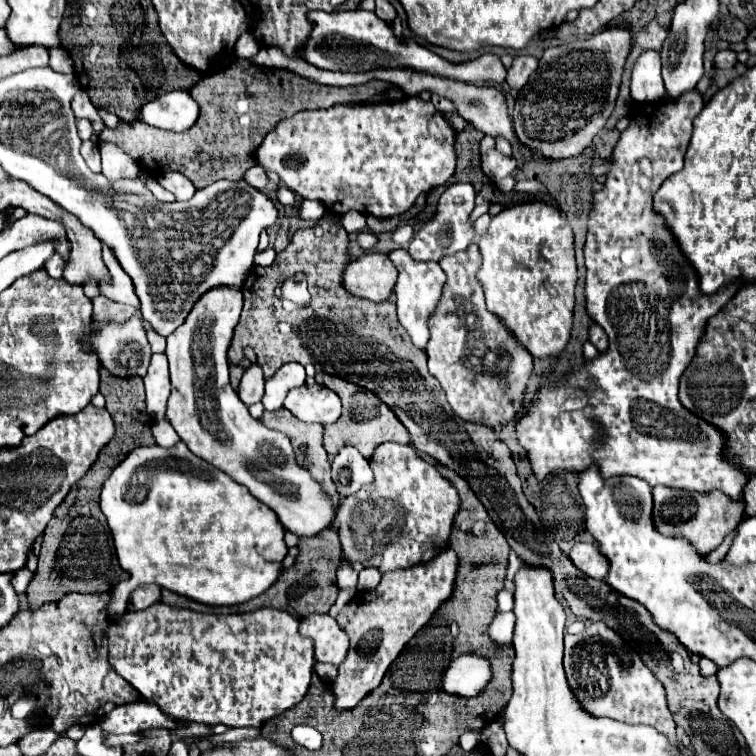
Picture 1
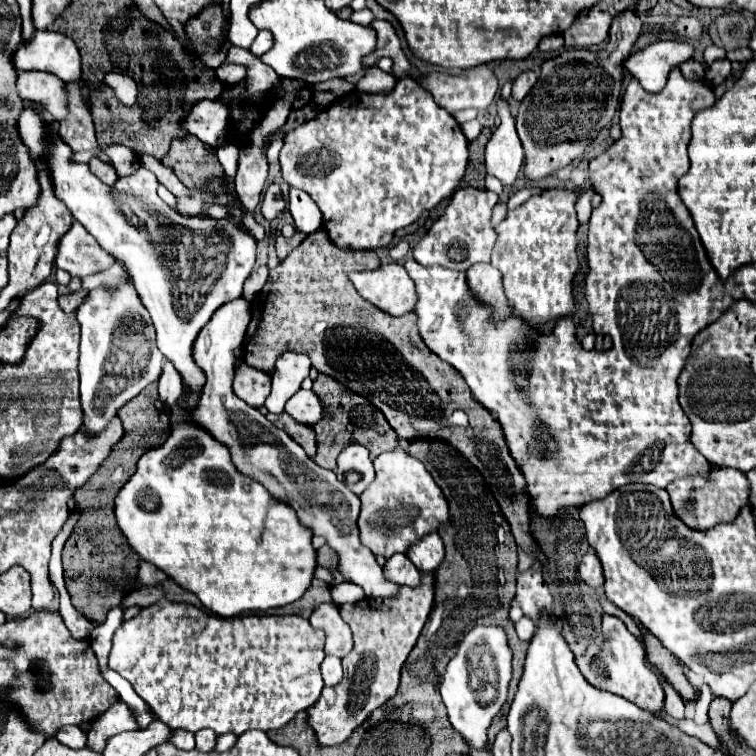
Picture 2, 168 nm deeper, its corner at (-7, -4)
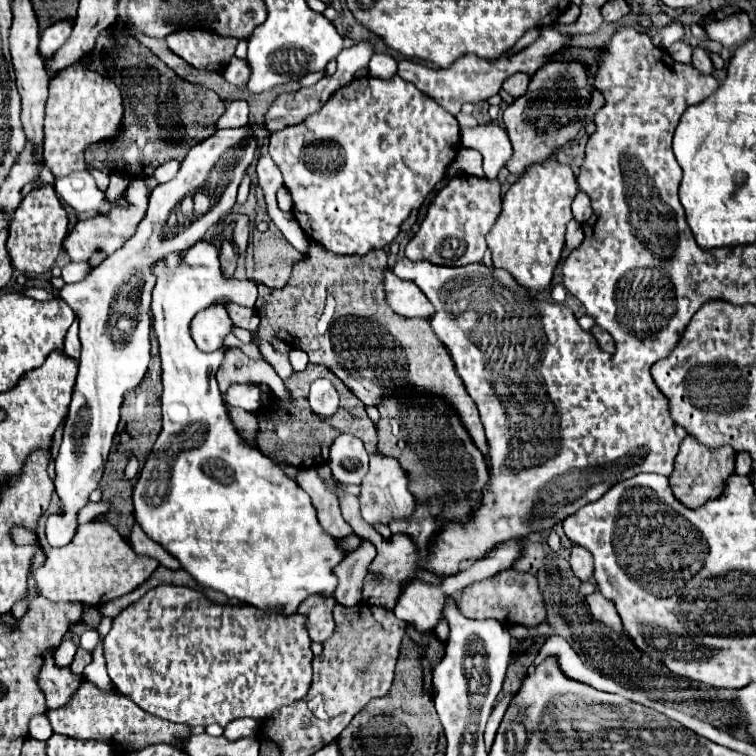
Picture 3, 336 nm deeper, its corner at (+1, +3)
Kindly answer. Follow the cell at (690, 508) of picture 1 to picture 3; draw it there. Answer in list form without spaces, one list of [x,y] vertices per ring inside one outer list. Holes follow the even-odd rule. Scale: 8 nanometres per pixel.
[[[687,436],[675,458],[675,468],[673,474],[669,476],[669,486],[681,504],[685,504],[687,508],[699,508],[705,502],[715,500],[719,498],[719,494],[723,494],[725,482],[733,470],[735,470],[735,452],[731,452],[731,448],[719,448],[719,450],[703,448],[703,444],[695,444],[695,440]]]

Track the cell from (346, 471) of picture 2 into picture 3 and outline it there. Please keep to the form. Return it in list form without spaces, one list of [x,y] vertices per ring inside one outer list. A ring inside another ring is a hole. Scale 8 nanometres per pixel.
[[[341,434],[331,444],[329,468],[341,484],[361,484],[369,470],[369,456],[357,436]]]

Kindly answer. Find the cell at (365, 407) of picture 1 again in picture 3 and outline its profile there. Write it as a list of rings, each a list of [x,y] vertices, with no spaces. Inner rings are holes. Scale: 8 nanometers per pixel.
[[[335,384],[339,394],[341,394],[341,404],[339,404],[339,412],[333,414],[331,418],[319,418],[317,414],[311,412],[309,402],[307,402],[307,394],[299,394],[299,400],[295,404],[287,404],[289,412],[275,412],[275,416],[267,418],[259,418],[261,426],[259,426],[259,440],[257,444],[261,446],[261,450],[269,456],[281,458],[285,462],[291,462],[299,468],[315,468],[325,464],[327,460],[327,452],[329,452],[329,444],[343,432],[351,432],[357,434],[365,444],[365,450],[369,454],[373,454],[377,450],[377,428],[375,424],[369,420],[367,412],[365,412],[365,404],[343,384]]]

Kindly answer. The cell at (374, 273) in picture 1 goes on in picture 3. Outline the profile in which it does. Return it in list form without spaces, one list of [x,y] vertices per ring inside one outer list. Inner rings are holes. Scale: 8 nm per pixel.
[[[391,268],[383,270],[383,286],[385,286],[385,298],[393,312],[405,316],[405,318],[431,318],[433,306],[423,296],[423,292],[417,288],[415,282],[401,280],[393,274]]]

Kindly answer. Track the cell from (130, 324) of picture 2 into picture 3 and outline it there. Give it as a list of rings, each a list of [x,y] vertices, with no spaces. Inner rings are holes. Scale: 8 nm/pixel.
[[[217,130],[213,136],[190,149],[173,180],[159,184],[151,192],[145,218],[139,222],[137,232],[115,254],[107,256],[99,266],[95,266],[85,280],[63,286],[57,296],[34,287],[22,290],[23,295],[37,301],[65,300],[79,318],[81,362],[63,430],[63,442],[59,456],[55,458],[55,490],[61,498],[63,514],[47,516],[47,542],[51,546],[59,548],[73,540],[77,532],[77,510],[87,504],[87,496],[99,486],[117,430],[123,396],[125,392],[137,388],[147,372],[151,356],[149,302],[151,288],[155,284],[149,266],[167,252],[189,248],[195,240],[203,238],[211,226],[231,212],[243,172],[249,168],[253,158],[253,130]],[[199,190],[209,196],[211,208],[207,214],[191,220],[181,214],[179,202]]]

